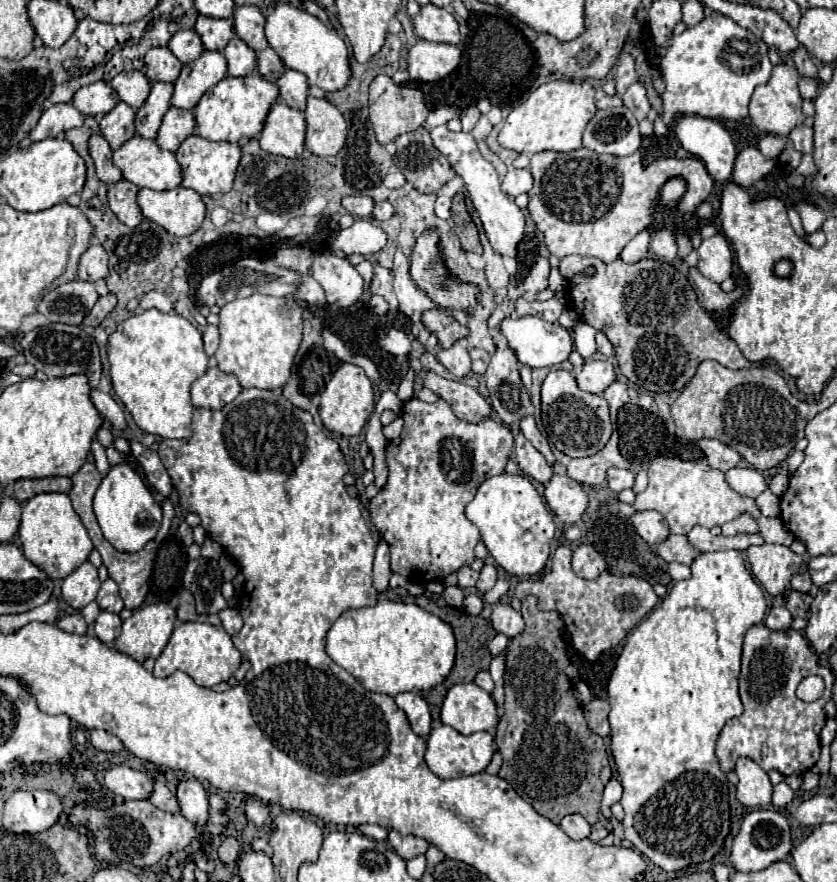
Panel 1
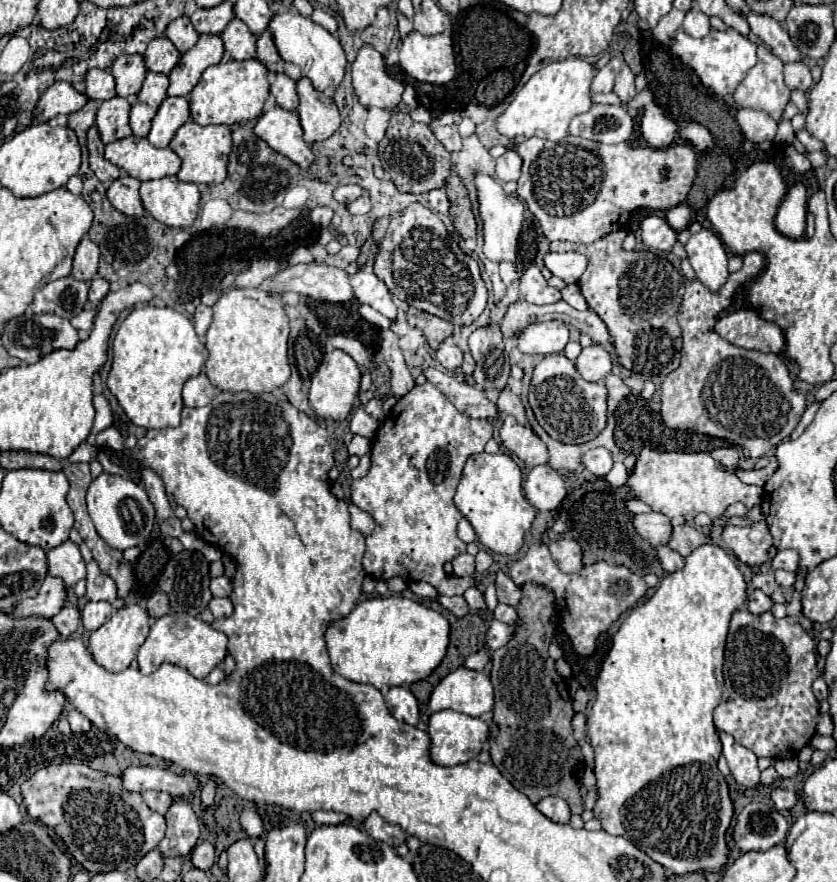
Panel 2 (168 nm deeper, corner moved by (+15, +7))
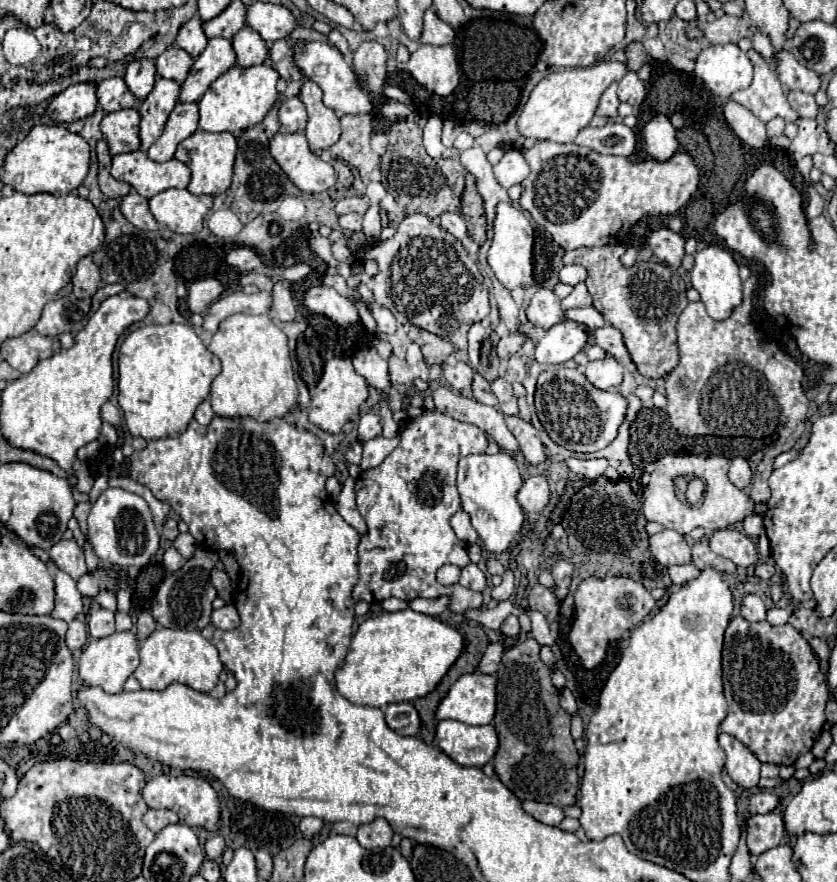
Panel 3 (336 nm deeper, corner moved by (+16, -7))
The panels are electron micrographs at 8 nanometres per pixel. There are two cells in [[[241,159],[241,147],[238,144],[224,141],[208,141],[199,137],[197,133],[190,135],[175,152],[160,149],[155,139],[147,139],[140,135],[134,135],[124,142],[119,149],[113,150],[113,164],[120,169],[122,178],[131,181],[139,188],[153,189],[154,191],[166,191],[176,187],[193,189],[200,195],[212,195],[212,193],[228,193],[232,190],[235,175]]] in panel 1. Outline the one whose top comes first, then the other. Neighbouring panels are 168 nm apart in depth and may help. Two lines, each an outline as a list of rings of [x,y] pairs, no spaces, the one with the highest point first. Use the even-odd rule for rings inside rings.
[[[197,133],[190,135],[175,151],[180,165],[182,181],[180,187],[193,189],[200,195],[228,193],[232,190],[235,175],[241,159],[241,147],[224,141],[208,141]]]
[[[138,134],[124,142],[119,149],[113,150],[113,164],[115,168],[120,169],[123,179],[131,181],[139,188],[166,191],[180,186],[182,181],[182,173],[175,152],[160,149],[155,139],[147,139]]]

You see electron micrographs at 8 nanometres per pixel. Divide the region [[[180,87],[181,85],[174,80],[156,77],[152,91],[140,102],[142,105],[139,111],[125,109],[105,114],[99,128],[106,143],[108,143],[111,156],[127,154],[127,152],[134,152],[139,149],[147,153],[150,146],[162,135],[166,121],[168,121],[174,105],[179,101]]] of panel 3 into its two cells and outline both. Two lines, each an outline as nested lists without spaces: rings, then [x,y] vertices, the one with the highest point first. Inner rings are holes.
[[[156,77],[152,91],[140,102],[139,138],[142,152],[147,153],[162,135],[166,121],[179,101],[180,87],[174,80]]]
[[[119,110],[104,115],[99,128],[108,143],[111,156],[127,154],[140,149],[139,111]]]

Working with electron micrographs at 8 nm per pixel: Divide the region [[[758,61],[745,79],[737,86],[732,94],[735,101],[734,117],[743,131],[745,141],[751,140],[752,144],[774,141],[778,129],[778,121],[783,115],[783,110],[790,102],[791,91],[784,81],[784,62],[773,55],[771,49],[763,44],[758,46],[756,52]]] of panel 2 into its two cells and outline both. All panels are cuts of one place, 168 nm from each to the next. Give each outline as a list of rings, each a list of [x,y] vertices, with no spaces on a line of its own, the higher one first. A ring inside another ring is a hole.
[[[763,44],[756,52],[758,61],[732,94],[736,107],[763,110],[779,121],[790,102],[791,91],[784,81],[784,62]]]
[[[735,107],[734,117],[743,131],[745,141],[751,140],[752,144],[774,141],[778,129],[778,121],[769,117],[763,110],[753,108]]]

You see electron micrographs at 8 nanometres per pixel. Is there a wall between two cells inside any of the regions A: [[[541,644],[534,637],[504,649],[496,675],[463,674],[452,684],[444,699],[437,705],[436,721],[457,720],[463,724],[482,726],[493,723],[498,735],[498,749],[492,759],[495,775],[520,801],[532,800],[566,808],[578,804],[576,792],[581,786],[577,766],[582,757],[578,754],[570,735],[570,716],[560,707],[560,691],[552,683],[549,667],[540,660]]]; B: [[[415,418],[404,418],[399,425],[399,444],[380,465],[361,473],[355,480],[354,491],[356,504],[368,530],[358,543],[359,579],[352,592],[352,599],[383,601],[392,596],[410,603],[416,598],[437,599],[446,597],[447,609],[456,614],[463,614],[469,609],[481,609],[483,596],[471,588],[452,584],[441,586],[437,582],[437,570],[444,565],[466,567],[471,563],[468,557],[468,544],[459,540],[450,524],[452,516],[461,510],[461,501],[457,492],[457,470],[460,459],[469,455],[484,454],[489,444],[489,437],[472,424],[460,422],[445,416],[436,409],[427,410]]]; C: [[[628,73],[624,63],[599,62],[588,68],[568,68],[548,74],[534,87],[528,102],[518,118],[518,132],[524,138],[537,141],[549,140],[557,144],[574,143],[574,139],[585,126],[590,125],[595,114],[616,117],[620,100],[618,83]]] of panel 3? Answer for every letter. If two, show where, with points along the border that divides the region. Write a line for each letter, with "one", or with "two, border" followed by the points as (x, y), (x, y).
A: two, border (496, 675), (496, 699), (493, 722)
B: one
C: two, border (618, 81), (615, 80), (599, 96), (595, 113)

